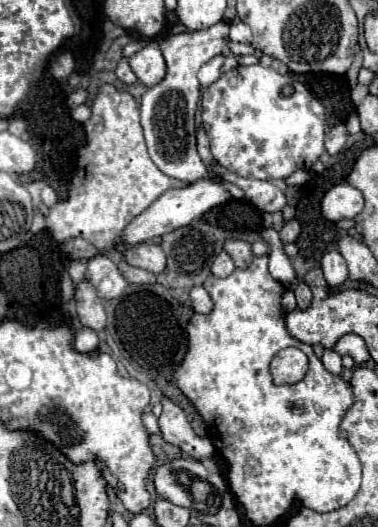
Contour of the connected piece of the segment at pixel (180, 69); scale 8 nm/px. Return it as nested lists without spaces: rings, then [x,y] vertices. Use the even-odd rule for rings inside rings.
[[[220,21],[218,25],[212,25],[210,29],[204,31],[166,37],[160,43],[160,51],[168,67],[166,77],[158,85],[146,89],[146,93],[140,99],[140,119],[150,159],[162,173],[184,183],[192,183],[200,177],[206,177],[208,173],[196,153],[194,109],[198,107],[200,101],[200,83],[196,75],[204,63],[208,63],[212,57],[220,55],[222,49],[228,47],[226,37],[228,37],[226,21]]]

